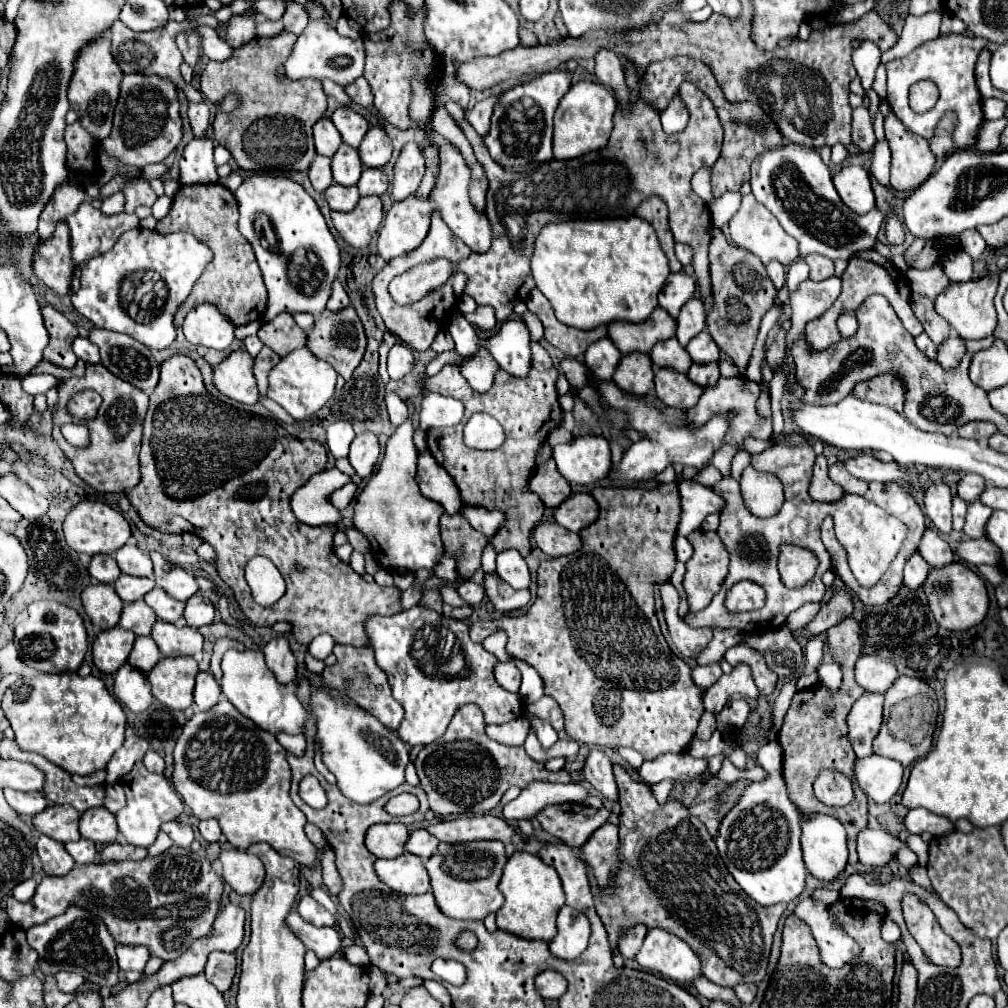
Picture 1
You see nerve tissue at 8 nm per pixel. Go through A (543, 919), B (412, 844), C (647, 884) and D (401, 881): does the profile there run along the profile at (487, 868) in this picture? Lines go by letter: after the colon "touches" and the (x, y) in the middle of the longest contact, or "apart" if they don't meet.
A: touches (500, 889)
B: touches (434, 852)
C: apart
D: touches (428, 875)

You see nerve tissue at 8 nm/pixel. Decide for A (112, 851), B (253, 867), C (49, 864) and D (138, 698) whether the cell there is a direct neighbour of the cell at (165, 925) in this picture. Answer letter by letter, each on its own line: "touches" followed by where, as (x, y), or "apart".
A: touches (123, 860)
B: touches (220, 876)
C: touches (63, 875)
D: apart

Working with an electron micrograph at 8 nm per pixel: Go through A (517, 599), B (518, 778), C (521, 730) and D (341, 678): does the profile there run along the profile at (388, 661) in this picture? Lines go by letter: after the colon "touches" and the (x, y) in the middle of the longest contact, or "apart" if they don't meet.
A: apart
B: touches (454, 716)
C: touches (505, 722)
D: touches (389, 684)

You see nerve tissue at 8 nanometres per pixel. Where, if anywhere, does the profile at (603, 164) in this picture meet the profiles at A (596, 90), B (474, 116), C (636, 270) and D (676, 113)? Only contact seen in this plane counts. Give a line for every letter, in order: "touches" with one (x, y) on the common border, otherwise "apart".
A: touches (598, 148)
B: touches (471, 124)
C: touches (562, 222)
D: touches (687, 122)

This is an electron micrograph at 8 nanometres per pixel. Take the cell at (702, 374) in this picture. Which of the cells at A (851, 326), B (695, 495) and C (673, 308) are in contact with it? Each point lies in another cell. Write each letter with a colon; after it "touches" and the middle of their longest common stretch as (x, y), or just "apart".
A: apart
B: apart
C: apart

